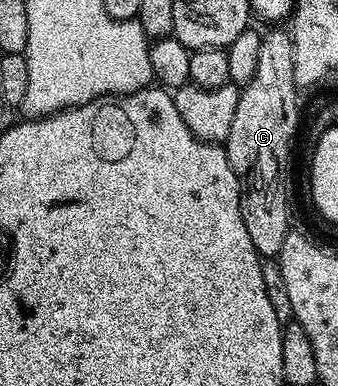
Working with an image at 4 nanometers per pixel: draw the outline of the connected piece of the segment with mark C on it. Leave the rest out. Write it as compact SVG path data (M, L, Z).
M270 27L262 33L260 59L256 63L256 75L245 82L240 92L240 103L236 103L236 119L232 119L232 131L224 143L226 158L242 188L240 211L244 215L244 227L252 238L259 258L277 258L284 239L292 232L290 225L290 144L298 129L298 96L300 90L294 83L294 41L282 27Z

